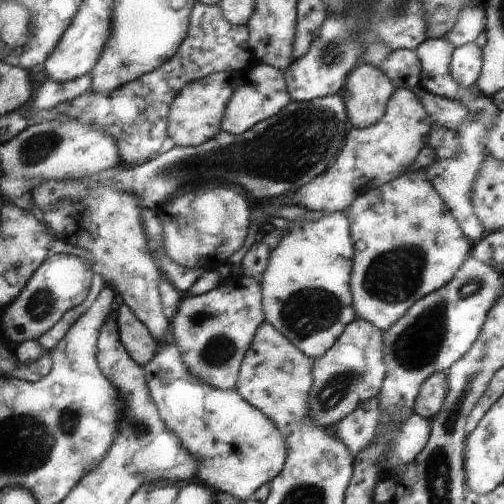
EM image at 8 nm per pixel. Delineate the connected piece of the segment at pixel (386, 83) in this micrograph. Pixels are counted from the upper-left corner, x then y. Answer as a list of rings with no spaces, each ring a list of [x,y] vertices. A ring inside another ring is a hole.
[[[370,65],[352,70],[344,86],[350,124],[356,128],[376,125],[386,113],[388,98],[394,92],[394,84],[382,70]]]

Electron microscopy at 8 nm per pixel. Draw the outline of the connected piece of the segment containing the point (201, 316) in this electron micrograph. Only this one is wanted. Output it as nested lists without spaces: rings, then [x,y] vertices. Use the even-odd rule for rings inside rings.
[[[235,274],[226,278],[219,288],[208,294],[185,295],[180,311],[172,324],[175,342],[180,346],[184,362],[190,366],[190,370],[218,389],[232,390],[236,389],[240,382],[240,364],[252,345],[260,324],[265,321],[262,287],[256,280],[247,279],[243,274],[241,276]]]

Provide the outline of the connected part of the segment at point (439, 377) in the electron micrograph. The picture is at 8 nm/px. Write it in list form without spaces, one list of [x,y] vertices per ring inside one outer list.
[[[435,373],[420,386],[419,397],[416,398],[414,413],[426,420],[437,417],[443,409],[447,399],[450,384],[447,382],[446,373]]]

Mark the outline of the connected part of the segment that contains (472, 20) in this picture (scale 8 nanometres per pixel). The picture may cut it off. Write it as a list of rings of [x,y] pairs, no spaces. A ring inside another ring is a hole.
[[[476,2],[462,12],[456,26],[452,26],[452,30],[446,36],[456,48],[475,43],[480,33],[485,31],[486,8],[487,6],[484,6],[482,2]]]

